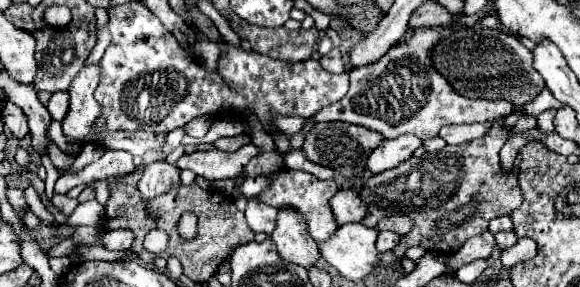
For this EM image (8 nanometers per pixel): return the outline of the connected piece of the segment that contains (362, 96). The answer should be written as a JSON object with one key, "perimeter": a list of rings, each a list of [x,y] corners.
{"perimeter":[[[410,28],[412,36],[406,38],[402,44],[392,46],[378,62],[354,68],[350,72],[350,90],[348,94],[338,100],[336,104],[322,108],[314,120],[316,122],[330,122],[330,120],[340,120],[340,122],[352,122],[360,124],[366,128],[372,128],[376,132],[382,132],[384,138],[398,138],[402,134],[414,134],[420,140],[428,140],[438,136],[440,128],[446,124],[474,124],[474,122],[486,122],[494,120],[496,116],[508,116],[514,110],[514,104],[510,100],[484,100],[484,98],[466,98],[464,94],[456,92],[450,82],[436,72],[434,60],[432,60],[432,50],[434,46],[442,40],[448,38],[450,30],[436,30],[436,28]]]}

